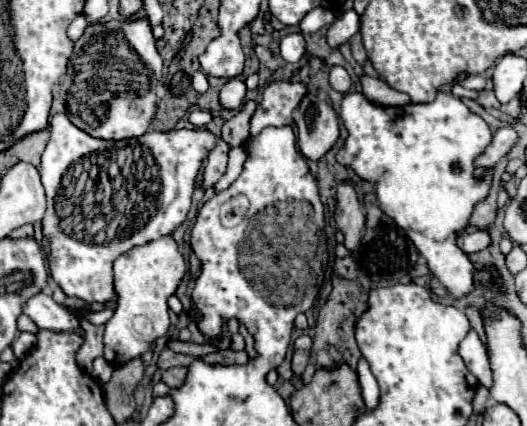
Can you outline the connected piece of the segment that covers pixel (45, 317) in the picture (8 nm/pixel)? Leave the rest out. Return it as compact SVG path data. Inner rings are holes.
M37 293L31 299L27 299L23 303L23 313L27 317L31 317L37 323L37 327L41 327L41 329L61 331L61 333L75 331L77 335L83 335L83 329L81 329L77 317L73 317L67 309L59 307L53 301L53 297L49 297L45 293Z

